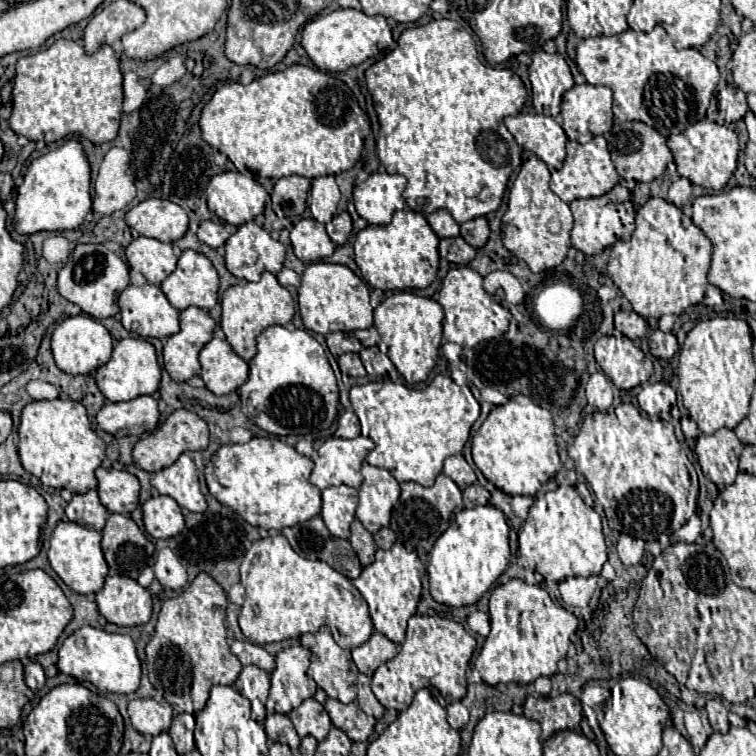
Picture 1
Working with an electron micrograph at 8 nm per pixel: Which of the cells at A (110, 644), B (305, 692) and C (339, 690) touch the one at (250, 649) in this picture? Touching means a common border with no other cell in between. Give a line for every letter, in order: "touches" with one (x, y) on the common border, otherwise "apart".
A: apart
B: touches (275, 665)
C: apart

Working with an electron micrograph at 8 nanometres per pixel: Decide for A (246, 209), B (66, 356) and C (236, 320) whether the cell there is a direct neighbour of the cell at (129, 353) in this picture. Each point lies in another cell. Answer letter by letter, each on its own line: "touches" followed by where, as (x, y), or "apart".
A: apart
B: touches (107, 360)
C: apart

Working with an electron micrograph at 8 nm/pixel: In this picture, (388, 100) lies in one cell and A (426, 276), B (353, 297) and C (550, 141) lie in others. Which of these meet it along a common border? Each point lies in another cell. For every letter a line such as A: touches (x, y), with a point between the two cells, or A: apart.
A: touches (414, 211)
B: apart
C: touches (511, 133)

